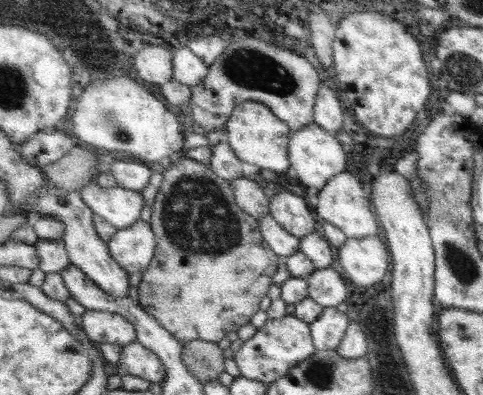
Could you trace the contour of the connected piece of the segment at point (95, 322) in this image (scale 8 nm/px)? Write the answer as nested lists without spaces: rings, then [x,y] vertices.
[[[86,310],[80,316],[80,324],[84,332],[96,342],[96,344],[120,344],[128,346],[138,340],[138,330],[128,318],[114,314],[114,312],[98,312],[98,310]]]

